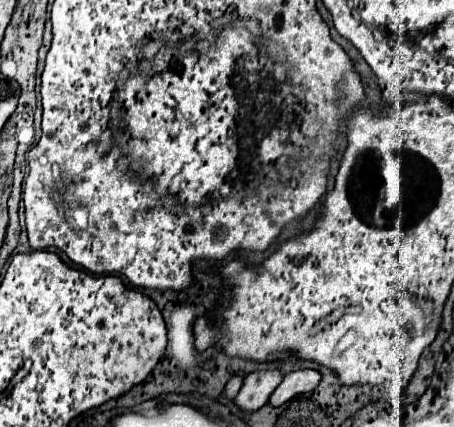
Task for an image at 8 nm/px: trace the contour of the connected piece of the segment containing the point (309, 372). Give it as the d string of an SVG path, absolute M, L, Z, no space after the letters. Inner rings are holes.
M314 368L294 370L294 372L286 374L284 380L280 382L280 386L274 390L274 394L270 396L270 404L280 406L280 404L292 400L298 394L312 392L320 384L320 380L322 380L322 374Z

